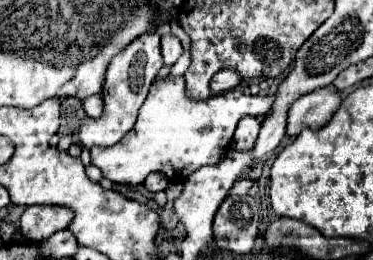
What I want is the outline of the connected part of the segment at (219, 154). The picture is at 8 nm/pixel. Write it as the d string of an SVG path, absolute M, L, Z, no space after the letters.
M166 76L162 80L156 80L150 86L150 94L148 94L146 102L142 104L136 128L130 130L130 134L126 134L126 138L122 138L122 142L108 146L108 148L92 148L90 150L92 164L98 166L102 176L112 180L114 184L138 186L138 184L144 184L144 180L150 172L164 172L164 176L168 176L170 180L182 182L192 172L196 172L198 168L222 162L226 158L230 144L232 144L232 136L234 136L238 122L244 116L266 118L272 112L274 100L276 100L276 94L256 94L256 96L252 96L252 94L244 94L242 90L222 92L222 94L216 94L216 96L208 96L206 100L194 100L186 94L184 76L176 76L176 78Z

